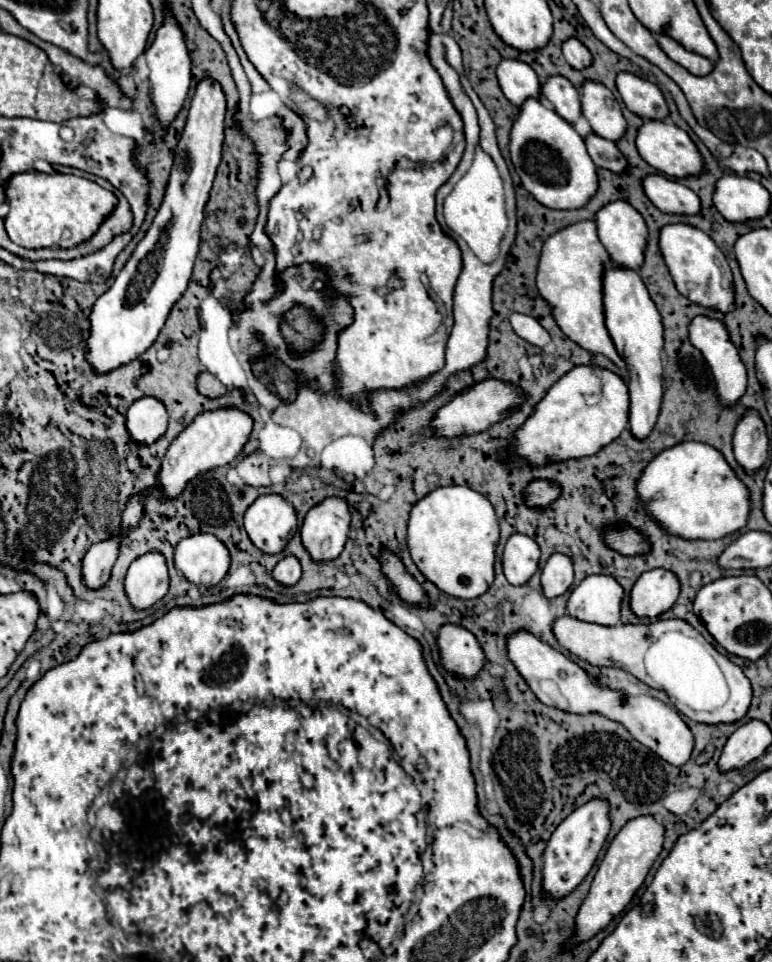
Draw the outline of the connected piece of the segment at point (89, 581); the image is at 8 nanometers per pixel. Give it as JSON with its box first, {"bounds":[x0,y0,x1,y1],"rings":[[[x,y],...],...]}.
{"bounds":[82,539,118,589],"rings":[[[118,539],[96,543],[82,561],[82,581],[88,589],[100,589],[110,579],[112,565],[118,557]]]}

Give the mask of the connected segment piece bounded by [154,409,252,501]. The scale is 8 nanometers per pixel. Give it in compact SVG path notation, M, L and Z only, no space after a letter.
M218 409L200 413L168 447L158 473L158 485L154 491L160 493L166 501L172 501L184 493L184 485L196 479L200 473L216 467L224 467L236 459L248 441L252 431L252 419L238 409Z

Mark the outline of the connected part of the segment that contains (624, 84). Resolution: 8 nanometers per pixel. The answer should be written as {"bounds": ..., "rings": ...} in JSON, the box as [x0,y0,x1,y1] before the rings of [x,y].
{"bounds":[616,73,668,119],"rings":[[[618,73],[616,87],[624,105],[642,119],[662,119],[668,115],[662,91],[648,79],[634,73]]]}

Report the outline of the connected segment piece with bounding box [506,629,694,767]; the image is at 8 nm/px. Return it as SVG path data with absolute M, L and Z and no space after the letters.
M518 629L516 633L508 635L506 639L506 651L508 659L514 663L518 673L524 677L532 693L550 707L558 707L568 713L592 713L598 711L612 721L622 723L634 739L638 739L642 745L658 753L664 761L670 765L684 765L694 749L694 735L688 729L688 725L682 721L680 713L652 697L630 697L624 691L614 691L608 687L598 687L588 679L588 675L568 657L564 657L560 651L552 649L544 641L540 641L536 635L528 633L526 629Z

